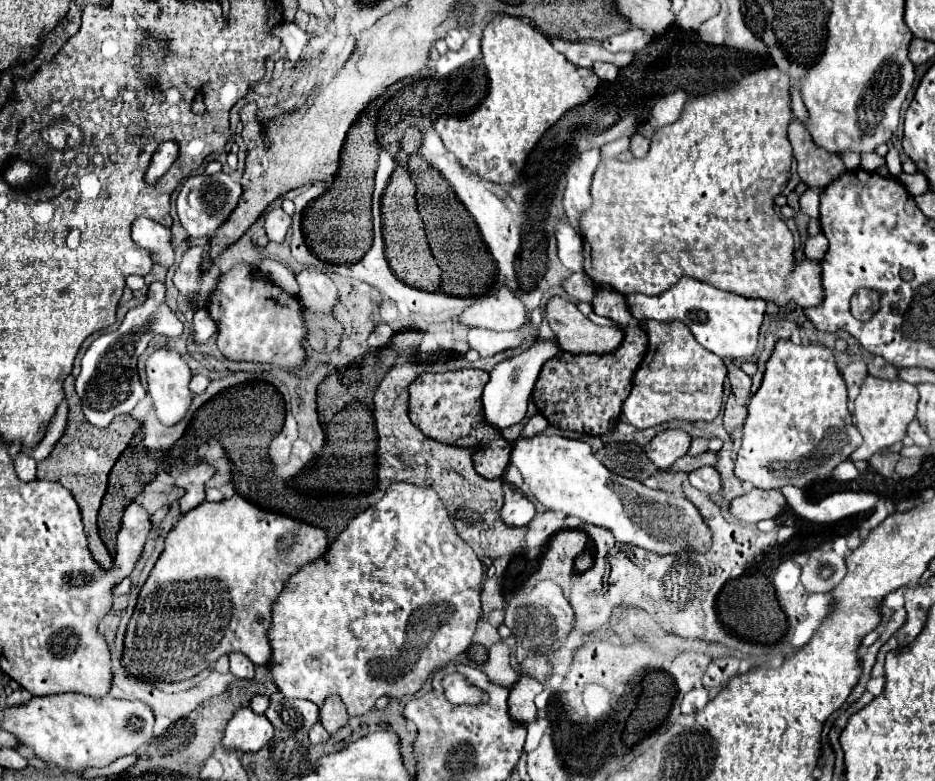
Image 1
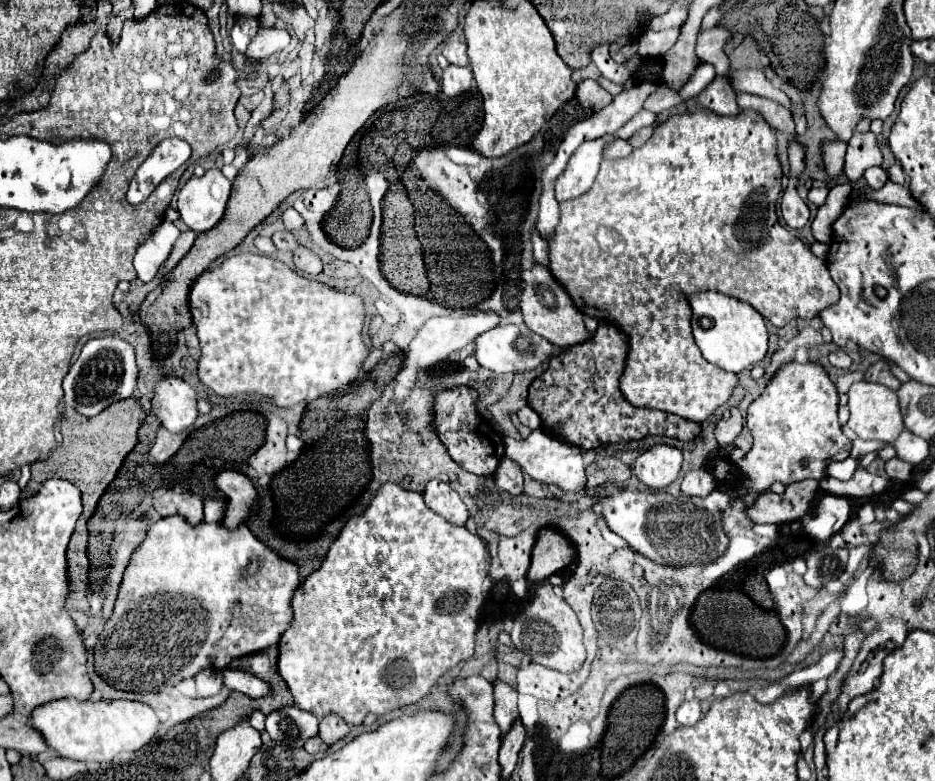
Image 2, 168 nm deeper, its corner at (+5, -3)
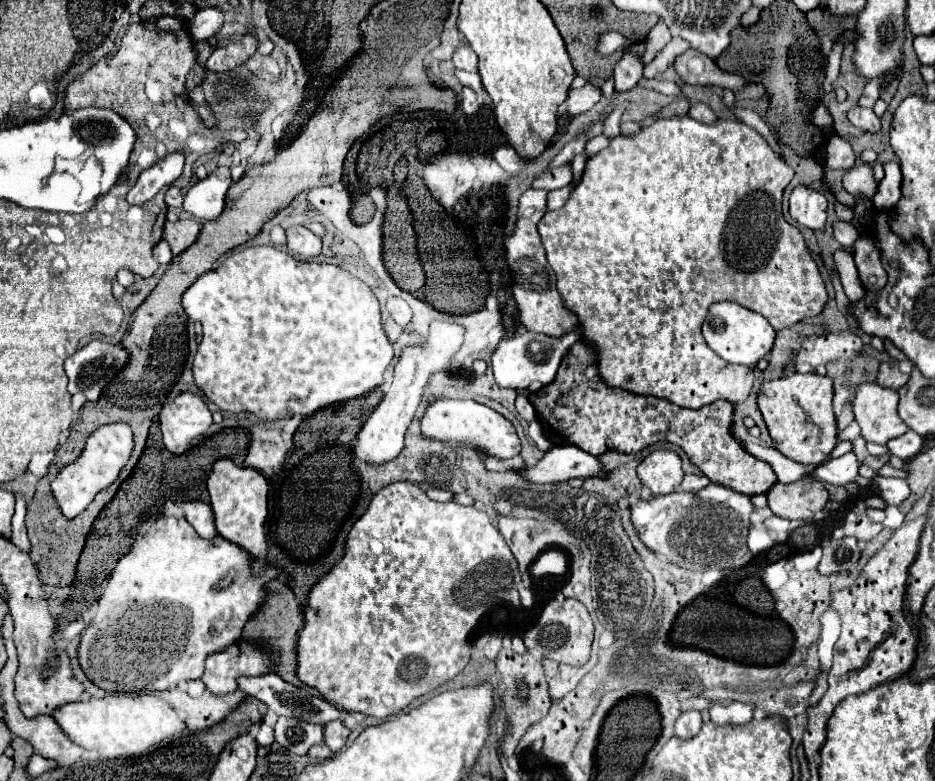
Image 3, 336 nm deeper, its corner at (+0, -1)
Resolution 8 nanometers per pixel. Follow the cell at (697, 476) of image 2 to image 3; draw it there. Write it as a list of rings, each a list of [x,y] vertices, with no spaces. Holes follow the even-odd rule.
[[[687,474],[687,476],[683,478],[681,488],[683,488],[683,492],[699,492],[699,490],[703,490],[707,484],[709,484],[709,478],[707,478],[707,476],[703,476],[703,474]]]

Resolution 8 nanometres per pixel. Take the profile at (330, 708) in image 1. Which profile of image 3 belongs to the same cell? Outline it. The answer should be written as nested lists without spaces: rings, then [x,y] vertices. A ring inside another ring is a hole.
[[[335,720],[335,722],[325,724],[325,740],[323,742],[331,748],[333,754],[337,754],[345,746],[347,736],[349,736],[349,728],[343,726],[343,722]]]

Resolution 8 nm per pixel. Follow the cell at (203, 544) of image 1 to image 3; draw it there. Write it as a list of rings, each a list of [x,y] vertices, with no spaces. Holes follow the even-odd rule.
[[[159,518],[151,524],[151,528],[135,542],[135,546],[131,548],[129,554],[125,554],[117,566],[113,568],[107,586],[101,594],[101,598],[97,600],[97,610],[89,622],[89,626],[85,628],[85,632],[81,634],[81,642],[77,646],[77,658],[79,658],[79,666],[85,672],[85,676],[99,688],[107,690],[107,692],[137,692],[137,690],[167,690],[183,680],[199,680],[203,674],[203,666],[205,666],[205,658],[213,652],[219,652],[221,648],[227,648],[229,644],[233,644],[235,640],[239,640],[241,630],[245,626],[245,622],[259,610],[259,606],[265,600],[265,584],[273,578],[277,578],[279,574],[283,574],[283,570],[269,566],[265,574],[261,576],[253,576],[251,568],[249,568],[249,556],[245,550],[239,550],[239,546],[227,542],[221,536],[215,536],[213,540],[201,540],[197,536],[197,532],[193,530],[193,526],[185,520],[185,518]]]

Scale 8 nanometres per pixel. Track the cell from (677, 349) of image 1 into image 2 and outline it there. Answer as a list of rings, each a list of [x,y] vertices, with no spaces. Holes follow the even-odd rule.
[[[698,110],[698,112],[688,112],[682,116],[676,116],[674,120],[666,120],[660,128],[654,130],[652,138],[642,148],[632,152],[632,156],[622,158],[622,160],[604,160],[592,188],[586,194],[582,194],[580,198],[566,200],[560,204],[560,212],[562,212],[560,224],[558,224],[556,234],[548,246],[552,276],[564,286],[564,290],[568,292],[568,296],[572,298],[572,302],[576,304],[576,308],[580,312],[600,316],[604,320],[608,318],[610,322],[620,326],[620,330],[624,330],[624,334],[630,338],[628,366],[624,368],[620,390],[632,406],[662,410],[662,412],[676,414],[680,418],[700,424],[708,416],[712,416],[714,410],[730,398],[732,388],[738,382],[734,372],[726,372],[726,370],[706,362],[704,356],[700,354],[700,350],[692,338],[692,328],[688,324],[688,304],[684,302],[682,292],[688,294],[688,292],[718,290],[722,294],[740,298],[744,302],[750,302],[766,320],[770,320],[778,328],[786,326],[792,318],[812,320],[826,306],[838,302],[840,290],[834,284],[834,280],[830,278],[828,268],[824,266],[824,260],[814,256],[804,242],[800,242],[790,230],[780,226],[776,212],[774,212],[780,192],[782,192],[782,164],[778,160],[778,142],[776,142],[774,130],[762,118],[762,114],[758,114],[756,110],[740,110],[736,116],[718,116],[710,110]]]

